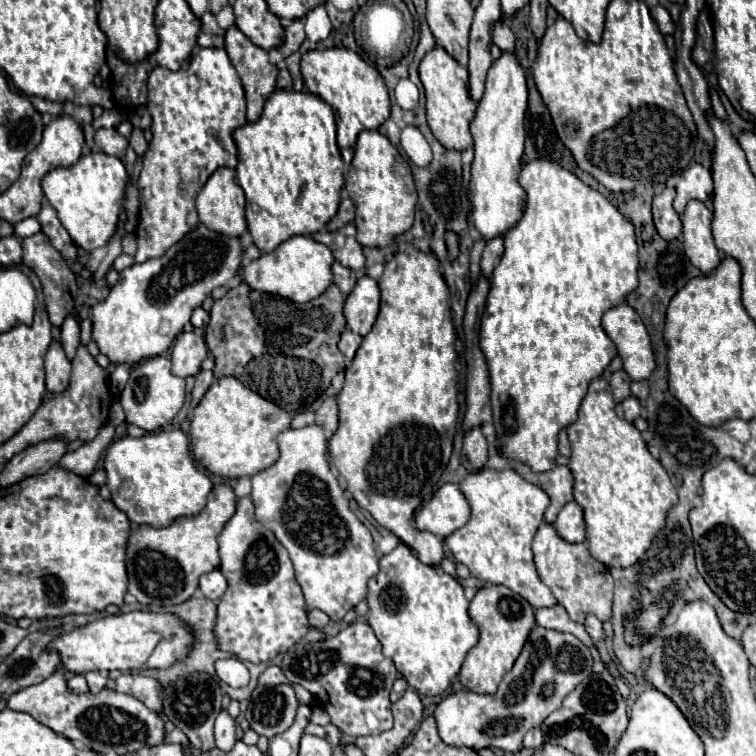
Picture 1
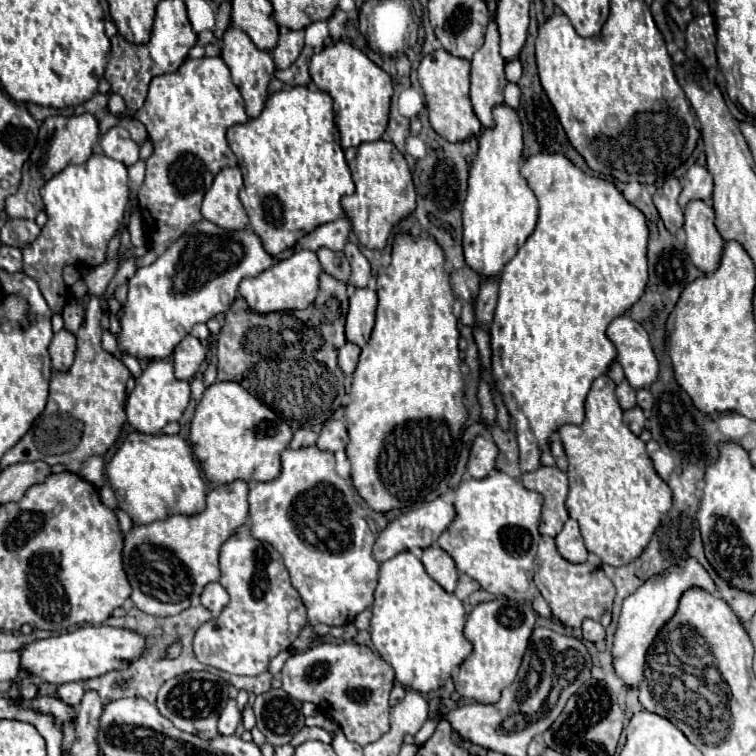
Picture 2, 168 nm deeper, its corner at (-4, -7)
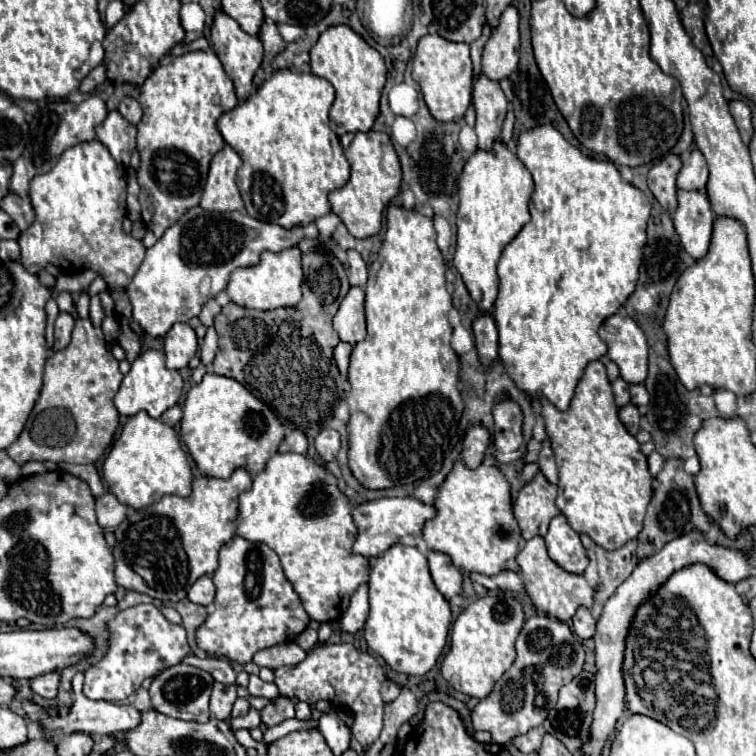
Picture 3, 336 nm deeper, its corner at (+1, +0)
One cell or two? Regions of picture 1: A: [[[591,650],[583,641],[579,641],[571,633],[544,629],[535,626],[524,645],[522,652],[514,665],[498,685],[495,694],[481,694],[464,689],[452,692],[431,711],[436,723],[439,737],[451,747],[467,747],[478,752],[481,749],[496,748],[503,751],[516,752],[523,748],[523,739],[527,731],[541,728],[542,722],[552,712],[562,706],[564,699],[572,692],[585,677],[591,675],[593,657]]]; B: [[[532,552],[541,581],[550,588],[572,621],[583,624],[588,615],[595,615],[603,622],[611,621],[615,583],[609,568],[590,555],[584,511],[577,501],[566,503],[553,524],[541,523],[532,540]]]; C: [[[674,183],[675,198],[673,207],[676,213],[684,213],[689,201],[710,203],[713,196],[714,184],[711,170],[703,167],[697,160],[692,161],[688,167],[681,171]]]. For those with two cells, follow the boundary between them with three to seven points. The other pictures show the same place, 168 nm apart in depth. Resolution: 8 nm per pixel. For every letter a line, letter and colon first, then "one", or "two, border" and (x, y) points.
A: one
B: two, border (554, 523), (555, 530), (569, 542), (585, 540)
C: one

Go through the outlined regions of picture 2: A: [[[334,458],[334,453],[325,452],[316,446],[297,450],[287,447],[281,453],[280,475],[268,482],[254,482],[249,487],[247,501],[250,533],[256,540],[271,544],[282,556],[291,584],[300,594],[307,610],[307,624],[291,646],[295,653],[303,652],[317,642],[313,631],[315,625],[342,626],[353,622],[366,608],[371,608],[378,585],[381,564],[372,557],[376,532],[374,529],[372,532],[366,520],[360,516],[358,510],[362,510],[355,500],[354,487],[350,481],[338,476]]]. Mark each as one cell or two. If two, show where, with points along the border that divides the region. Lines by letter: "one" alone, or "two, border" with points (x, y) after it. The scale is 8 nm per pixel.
A: one

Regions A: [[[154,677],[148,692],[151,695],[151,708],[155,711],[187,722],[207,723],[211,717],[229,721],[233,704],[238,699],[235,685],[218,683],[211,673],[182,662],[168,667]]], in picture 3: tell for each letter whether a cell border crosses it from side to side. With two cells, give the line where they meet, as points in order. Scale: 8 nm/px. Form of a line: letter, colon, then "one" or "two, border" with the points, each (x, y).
A: two, border (215, 681), (209, 698), (209, 714), (211, 716)

